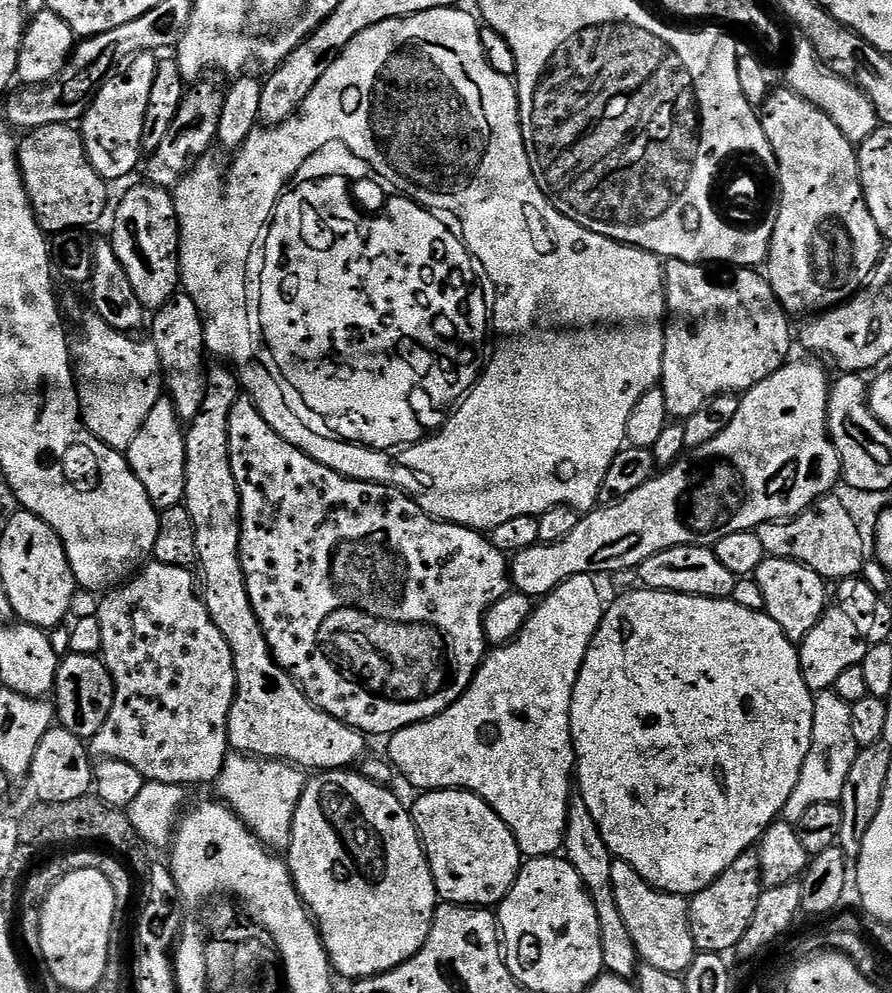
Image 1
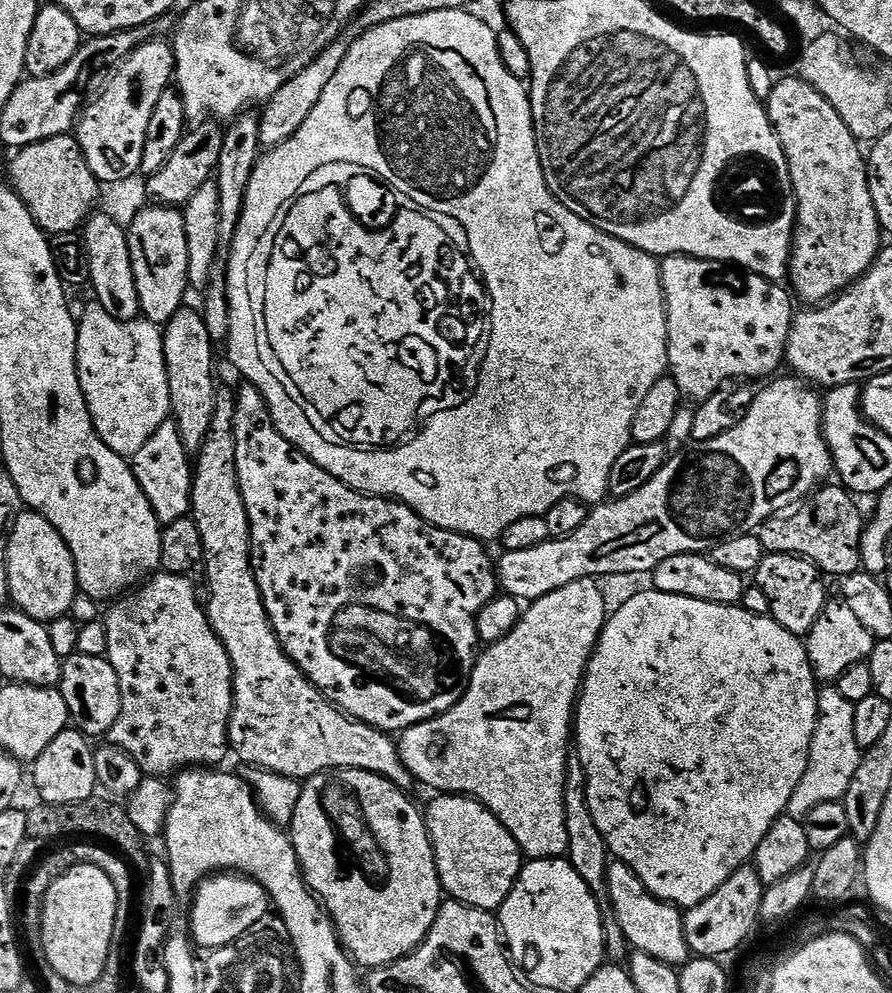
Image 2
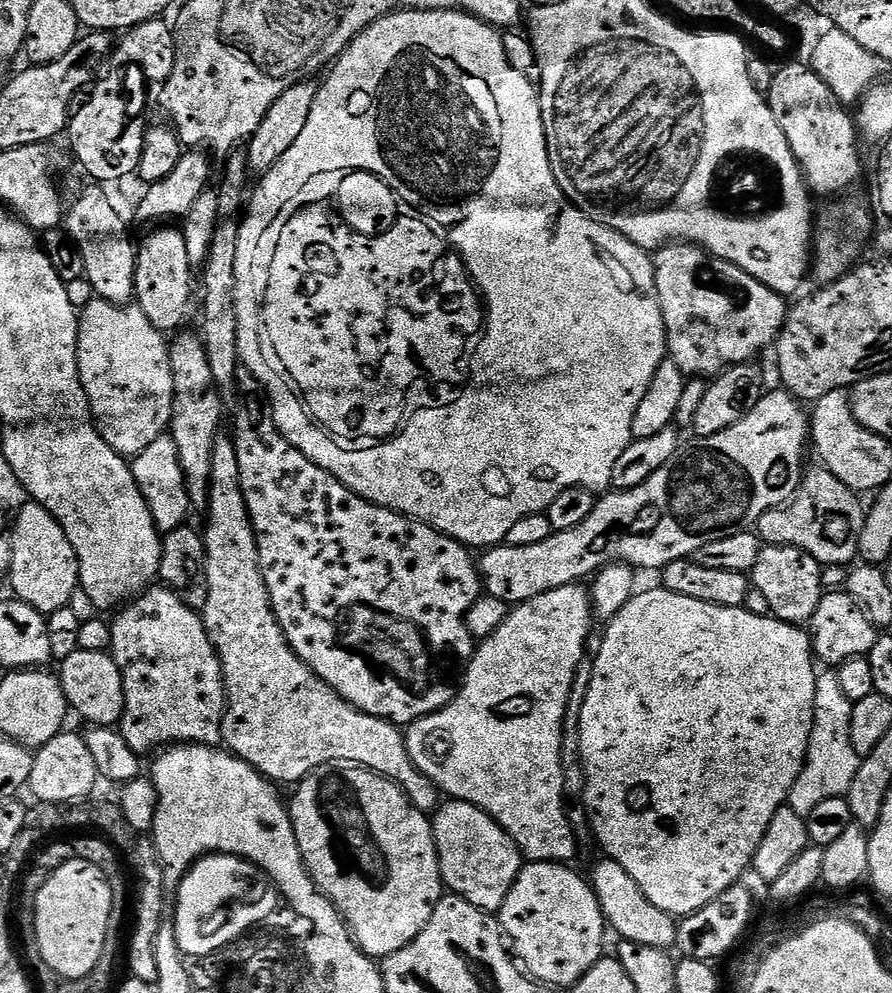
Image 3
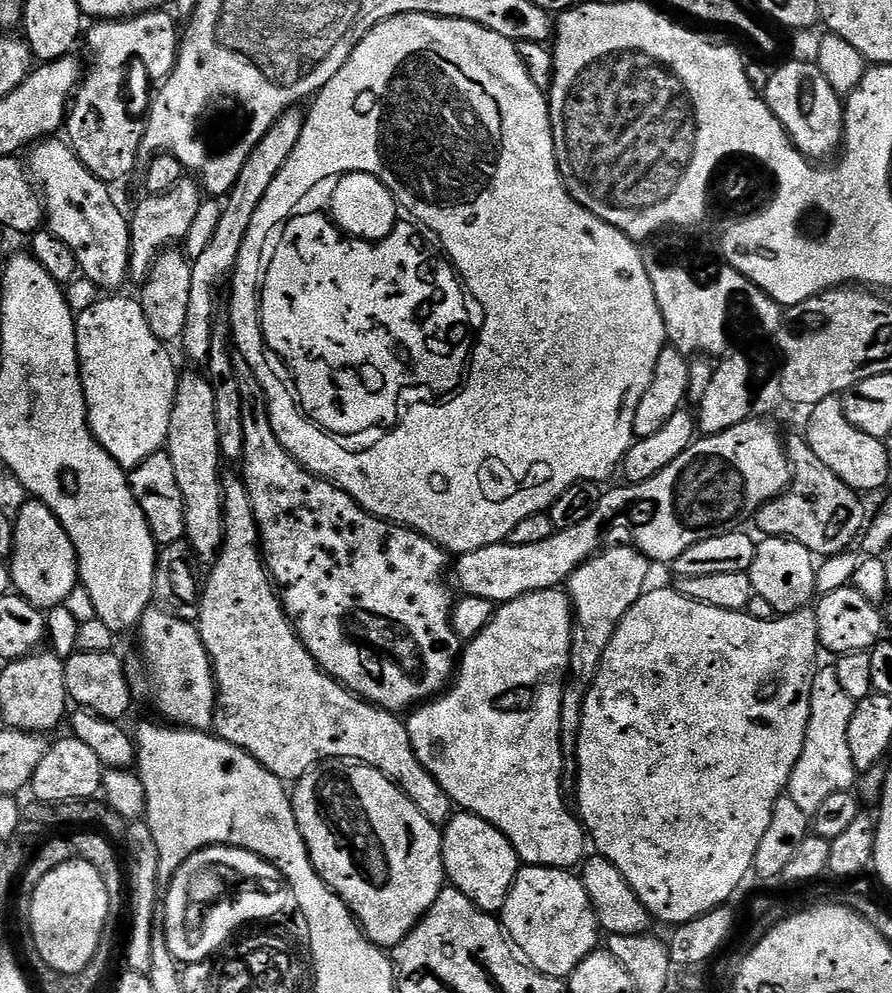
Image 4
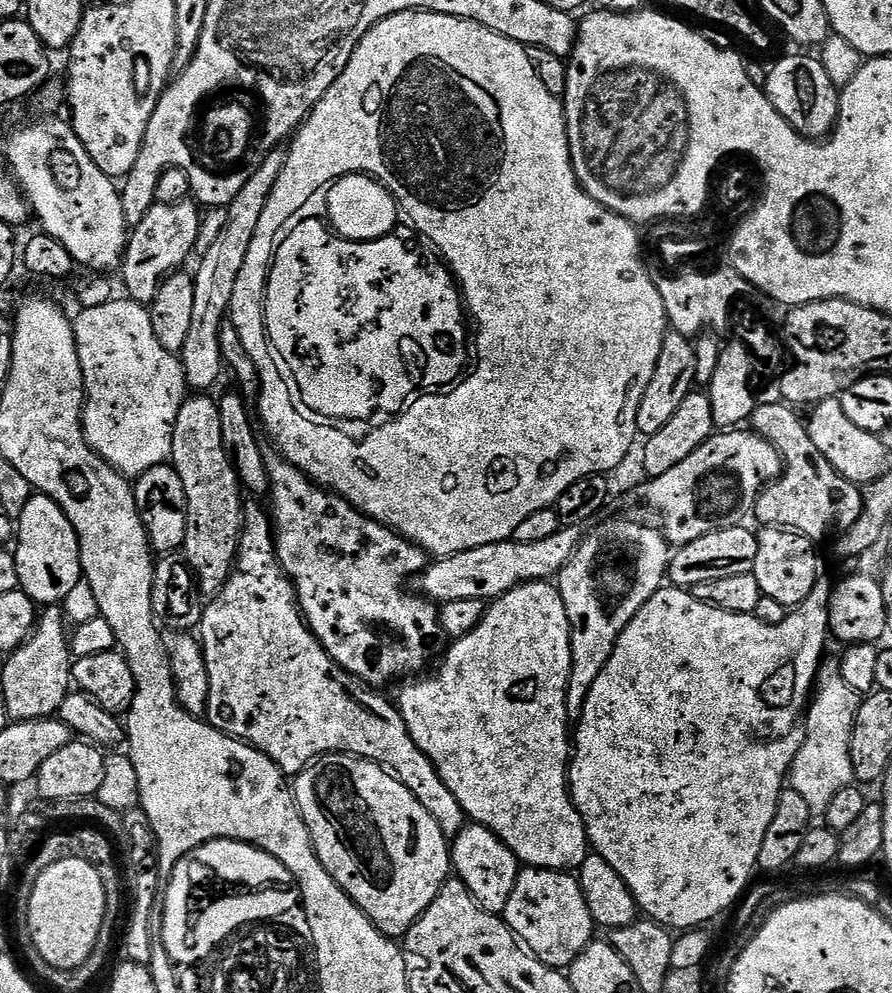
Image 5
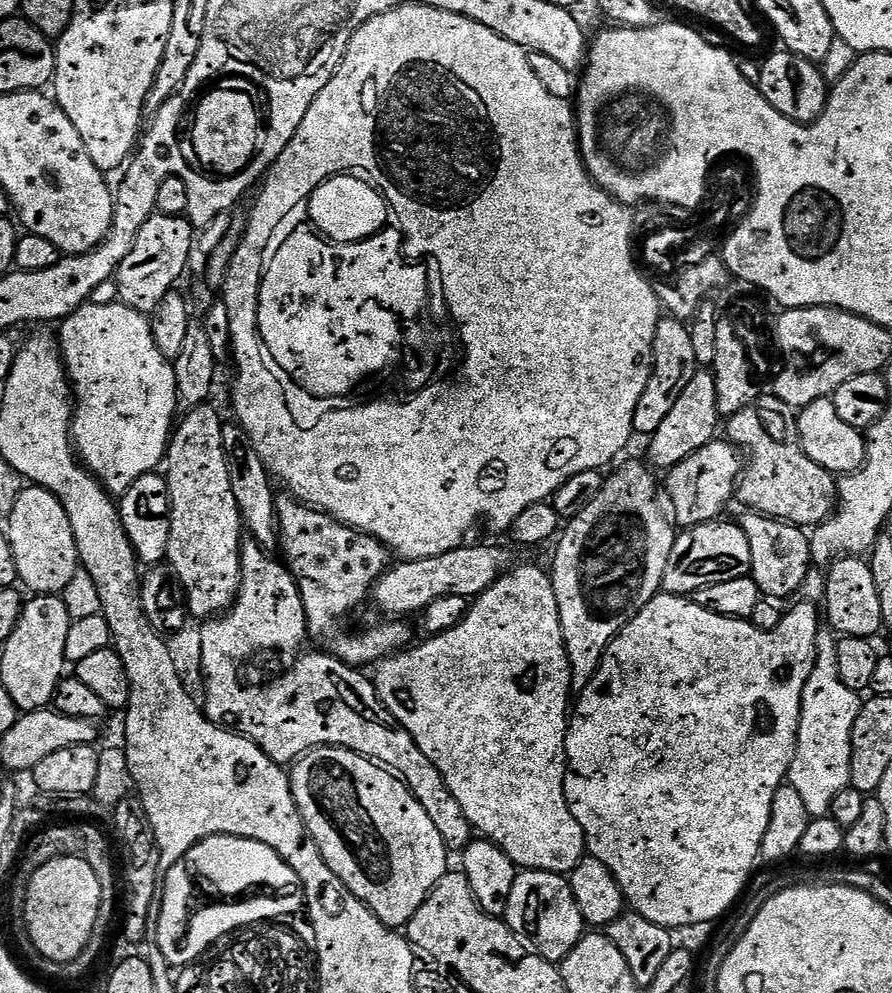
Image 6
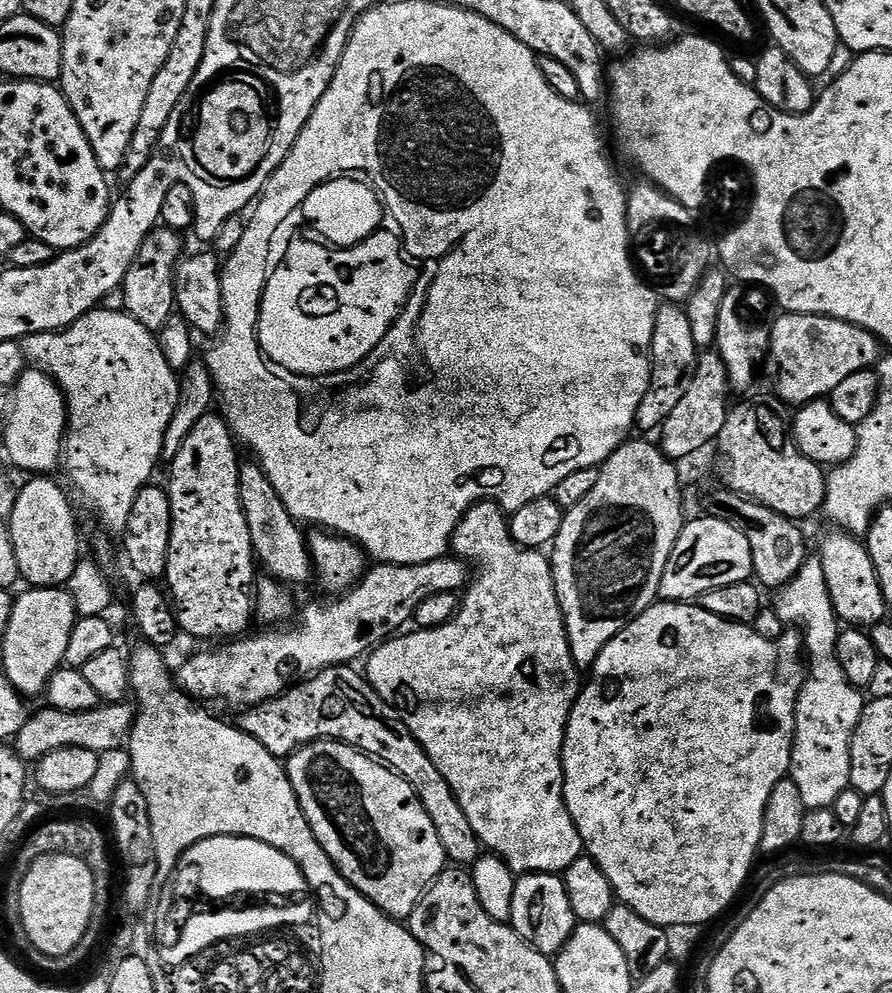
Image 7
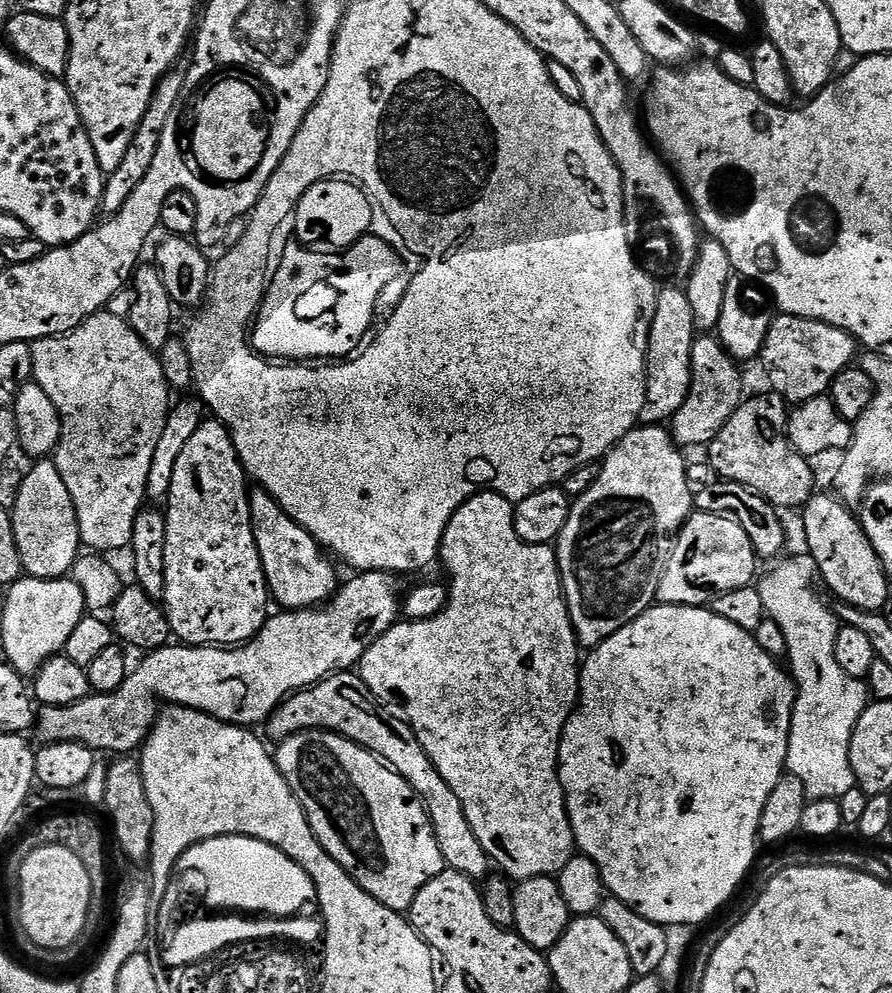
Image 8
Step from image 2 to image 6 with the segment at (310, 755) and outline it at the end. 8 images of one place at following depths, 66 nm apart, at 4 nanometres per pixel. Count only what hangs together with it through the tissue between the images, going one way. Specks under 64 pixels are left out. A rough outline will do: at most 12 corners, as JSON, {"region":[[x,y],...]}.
{"region":[[255,538],[200,632],[205,716],[281,766],[348,748],[408,785],[449,850],[474,829],[359,667],[300,648],[300,585]]}

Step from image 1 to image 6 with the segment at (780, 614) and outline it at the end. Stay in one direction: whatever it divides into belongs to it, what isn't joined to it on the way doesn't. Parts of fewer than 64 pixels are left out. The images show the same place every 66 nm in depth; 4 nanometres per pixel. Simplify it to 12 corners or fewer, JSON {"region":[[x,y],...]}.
{"region":[[751,510],[742,527],[765,597],[799,593],[813,567],[803,528]]}

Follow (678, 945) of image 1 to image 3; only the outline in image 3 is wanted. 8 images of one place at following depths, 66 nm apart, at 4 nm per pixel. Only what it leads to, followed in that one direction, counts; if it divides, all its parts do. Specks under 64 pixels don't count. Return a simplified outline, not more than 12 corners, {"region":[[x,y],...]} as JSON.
{"region":[[607,858],[590,883],[611,931],[671,949],[677,921]]}

